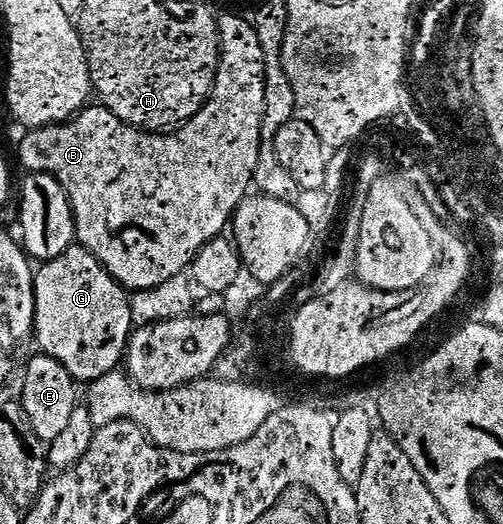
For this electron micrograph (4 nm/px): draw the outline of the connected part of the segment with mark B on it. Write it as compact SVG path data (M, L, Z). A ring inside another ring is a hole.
M93 104L82 110L76 118L69 119L68 122L30 129L26 133L29 135L21 142L21 162L26 166L26 171L53 175L68 191L71 211L73 210L74 216L77 217L75 220L76 241L100 259L113 278L133 292L136 290L156 291L163 284L170 282L172 278L181 278L184 270L196 259L197 253L208 242L226 233L227 227L232 223L233 215L240 209L247 197L245 182L249 182L249 174L258 174L253 171L253 162L263 162L263 154L257 151L257 146L229 146L229 142L237 138L237 134L233 134L233 126L237 126L233 118L194 118L176 132L142 132L137 127L128 126L126 122L119 120L119 116L112 114L103 104Z

